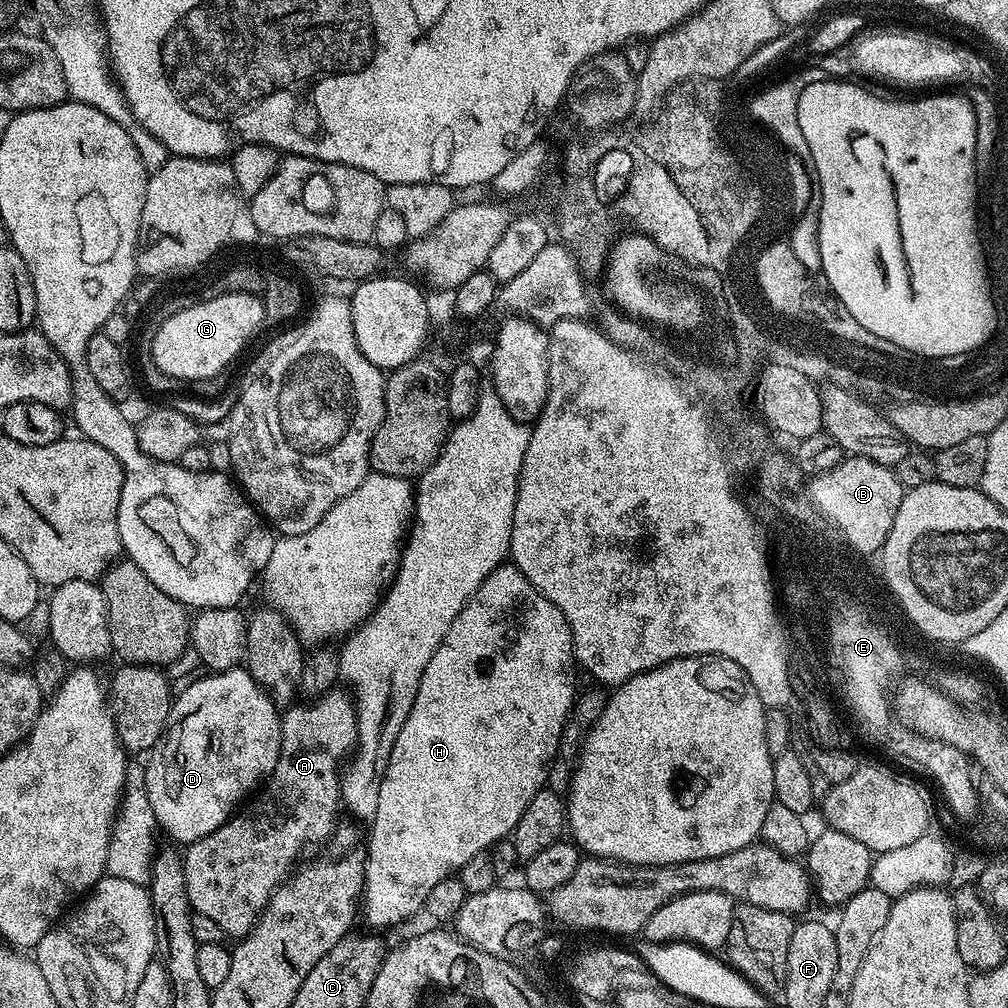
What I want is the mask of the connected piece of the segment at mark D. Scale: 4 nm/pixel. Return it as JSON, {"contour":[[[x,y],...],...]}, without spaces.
{"contour":[[[237,666],[225,672],[204,675],[208,676],[194,681],[181,696],[179,693],[173,699],[168,727],[146,760],[146,791],[153,806],[154,818],[157,825],[163,831],[165,828],[180,846],[206,838],[206,834],[218,830],[218,826],[228,821],[245,803],[244,795],[252,791],[255,793],[262,782],[272,775],[274,766],[278,766],[282,746],[281,709],[256,683],[247,667]]]}

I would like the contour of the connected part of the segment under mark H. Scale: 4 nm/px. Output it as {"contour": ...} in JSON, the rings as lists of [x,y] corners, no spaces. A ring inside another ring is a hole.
{"contour":[[[505,562],[491,572],[490,575],[482,582],[482,586],[472,597],[466,602],[466,606],[458,614],[458,618],[454,618],[454,622],[450,626],[450,630],[446,634],[446,638],[438,646],[438,650],[434,650],[434,658],[430,658],[430,662],[426,662],[426,670],[422,670],[422,682],[418,682],[418,694],[414,698],[414,706],[410,710],[410,714],[406,718],[406,722],[402,726],[402,730],[398,730],[398,742],[394,742],[394,750],[390,750],[390,762],[384,771],[380,789],[378,790],[378,804],[376,820],[373,821],[371,831],[368,834],[368,860],[365,862],[364,874],[364,891],[362,893],[362,916],[368,919],[368,924],[372,928],[392,928],[395,924],[400,924],[403,920],[408,920],[416,911],[424,908],[426,898],[430,894],[430,890],[434,890],[434,886],[438,886],[438,882],[442,882],[442,878],[459,873],[462,866],[466,866],[466,862],[470,862],[470,858],[474,858],[474,854],[489,851],[493,846],[500,843],[501,840],[511,837],[512,831],[518,826],[518,818],[522,818],[526,806],[530,806],[530,798],[534,798],[534,794],[538,794],[549,783],[548,767],[555,761],[559,753],[560,739],[564,729],[567,728],[569,719],[572,714],[572,705],[576,703],[578,695],[578,687],[576,688],[576,672],[578,673],[578,665],[576,663],[576,653],[572,651],[572,631],[566,622],[566,618],[562,614],[562,610],[558,610],[558,606],[554,606],[554,602],[550,602],[534,587],[534,585],[516,569],[516,565],[511,562]]]}

